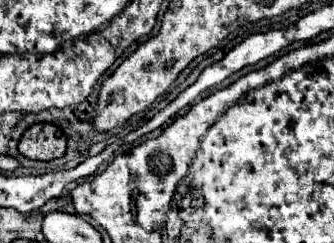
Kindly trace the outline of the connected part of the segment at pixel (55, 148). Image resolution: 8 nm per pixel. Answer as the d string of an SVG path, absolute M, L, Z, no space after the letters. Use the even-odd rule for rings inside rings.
M38 122L24 132L18 150L32 160L54 160L66 152L66 134L56 124Z

